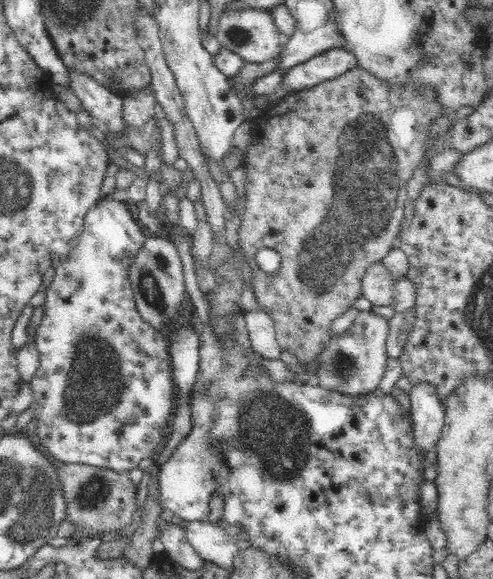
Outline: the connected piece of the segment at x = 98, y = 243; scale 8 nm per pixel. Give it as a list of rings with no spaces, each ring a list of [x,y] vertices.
[[[104,199],[84,215],[82,231],[79,234],[79,244],[65,256],[61,256],[60,260],[55,264],[56,273],[53,283],[48,289],[44,306],[45,313],[36,331],[36,344],[38,344],[38,350],[40,350],[41,355],[40,367],[31,382],[32,386],[34,386],[34,400],[36,402],[34,409],[36,410],[33,417],[38,418],[36,437],[40,443],[39,445],[43,449],[50,449],[58,459],[62,459],[66,463],[88,463],[91,466],[96,465],[96,467],[114,469],[115,472],[128,472],[130,469],[136,468],[142,459],[155,455],[158,447],[165,440],[172,417],[172,405],[175,397],[167,342],[158,332],[159,329],[150,324],[140,313],[128,273],[130,262],[134,259],[136,252],[144,245],[146,238],[142,233],[142,229],[138,227],[136,219],[132,216],[128,201],[118,202]]]

